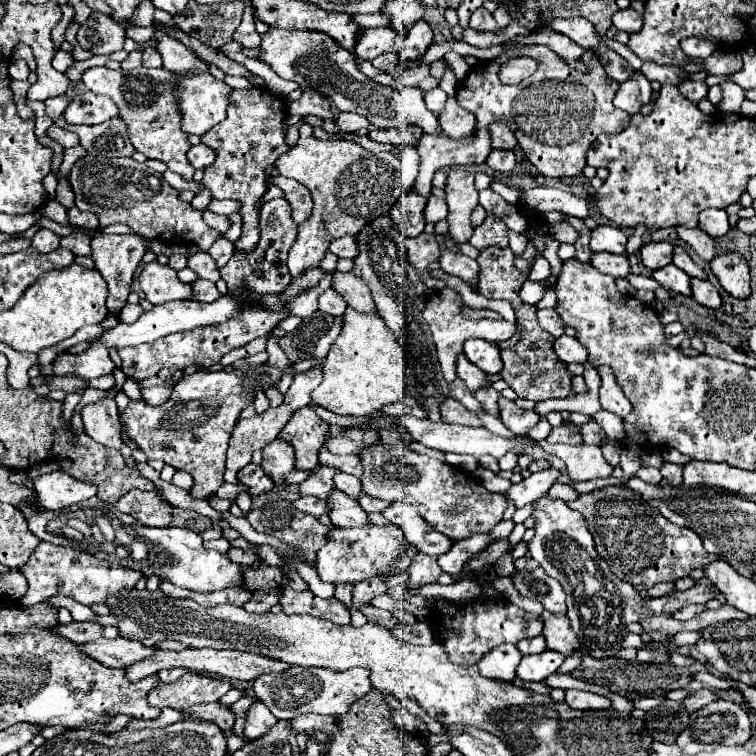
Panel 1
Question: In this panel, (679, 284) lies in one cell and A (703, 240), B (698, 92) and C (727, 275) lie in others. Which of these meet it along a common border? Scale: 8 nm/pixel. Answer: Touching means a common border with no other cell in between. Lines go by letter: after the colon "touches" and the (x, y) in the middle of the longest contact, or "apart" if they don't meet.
A: apart
B: apart
C: apart

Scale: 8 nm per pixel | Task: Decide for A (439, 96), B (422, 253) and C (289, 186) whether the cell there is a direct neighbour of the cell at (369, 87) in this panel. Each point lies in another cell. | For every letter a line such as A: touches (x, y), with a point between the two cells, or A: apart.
A: touches (426, 106)
B: apart
C: apart

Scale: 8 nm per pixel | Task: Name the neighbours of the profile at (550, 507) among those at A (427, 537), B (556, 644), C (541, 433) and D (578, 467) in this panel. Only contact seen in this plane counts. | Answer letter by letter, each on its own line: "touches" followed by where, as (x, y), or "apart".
A: apart
B: touches (572, 630)
C: apart
D: apart

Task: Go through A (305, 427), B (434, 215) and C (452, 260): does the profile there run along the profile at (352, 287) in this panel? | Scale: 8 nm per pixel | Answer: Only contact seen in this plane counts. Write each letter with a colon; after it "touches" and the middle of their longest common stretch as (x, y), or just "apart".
A: apart
B: apart
C: apart

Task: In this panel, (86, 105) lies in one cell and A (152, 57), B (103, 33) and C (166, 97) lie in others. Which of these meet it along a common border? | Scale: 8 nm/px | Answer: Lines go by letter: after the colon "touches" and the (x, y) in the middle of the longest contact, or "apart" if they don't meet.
A: apart
B: apart
C: touches (105, 96)

